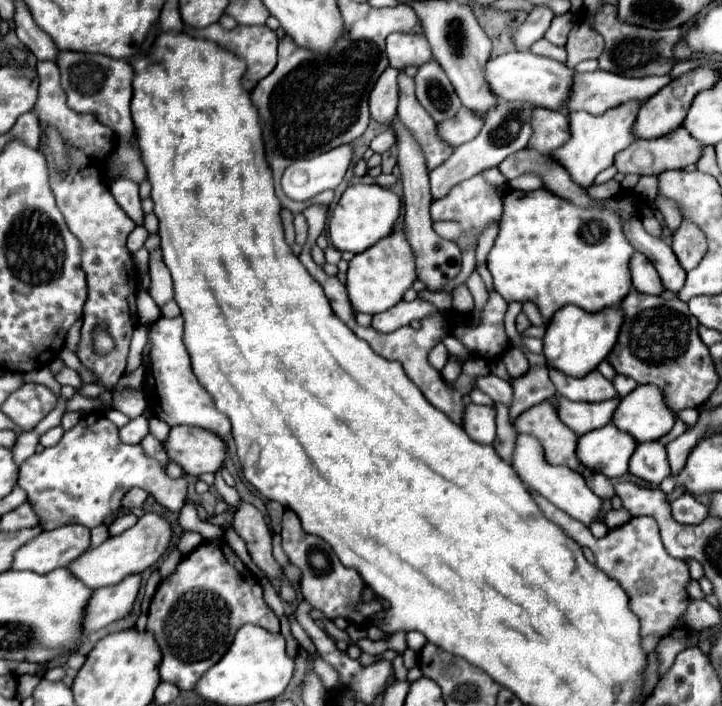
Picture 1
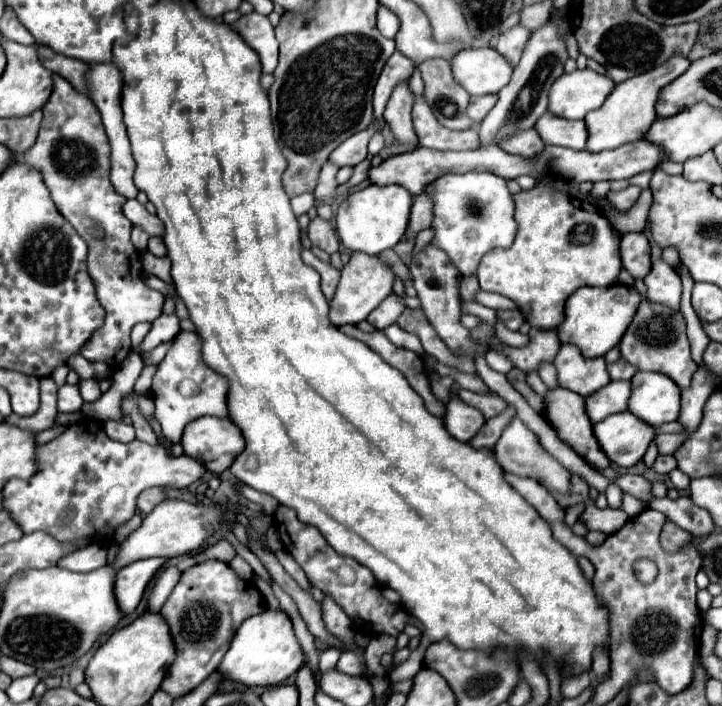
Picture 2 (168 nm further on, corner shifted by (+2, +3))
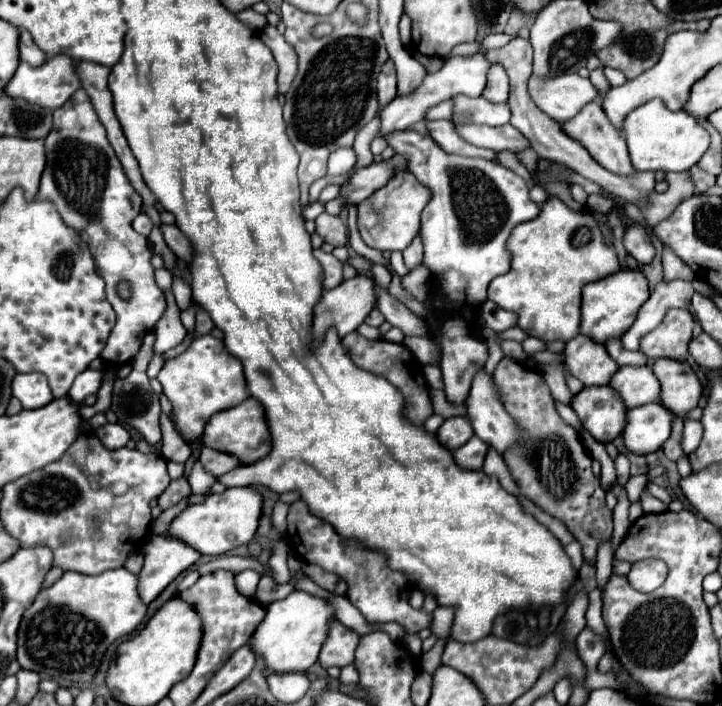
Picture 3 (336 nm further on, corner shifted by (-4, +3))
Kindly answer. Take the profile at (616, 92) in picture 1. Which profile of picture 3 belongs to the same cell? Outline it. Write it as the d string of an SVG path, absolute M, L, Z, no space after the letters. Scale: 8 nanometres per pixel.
M532 73L528 79L528 93L538 109L558 123L566 123L586 103L598 99L598 91L590 79L584 79L576 73L558 75L552 79Z

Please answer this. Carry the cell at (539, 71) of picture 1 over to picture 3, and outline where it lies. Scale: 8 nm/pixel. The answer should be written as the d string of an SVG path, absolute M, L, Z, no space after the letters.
M476 53L476 55L458 55L458 57L446 59L442 69L438 69L438 73L428 73L426 75L426 81L422 81L422 85L418 87L418 93L410 93L408 97L396 97L394 101L390 101L390 105L386 105L382 109L380 135L412 127L414 123L418 123L426 117L428 109L432 109L434 105L438 105L442 101L448 101L456 95L468 95L468 97L482 95L482 91L486 87L488 69L490 69L490 63L480 53Z

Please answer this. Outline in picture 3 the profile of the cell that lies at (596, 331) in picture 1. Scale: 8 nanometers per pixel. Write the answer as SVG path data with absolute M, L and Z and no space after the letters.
M620 269L610 277L588 283L582 289L582 333L598 343L606 343L612 337L620 337L630 325L644 301L648 301L648 279L640 269Z

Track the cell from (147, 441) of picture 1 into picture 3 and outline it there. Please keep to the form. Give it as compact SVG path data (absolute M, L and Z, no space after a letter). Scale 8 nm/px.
M154 331L146 333L142 349L132 361L130 375L126 379L116 379L114 381L114 391L112 391L112 411L116 413L118 421L138 429L142 433L144 441L148 441L150 445L154 445L162 439L162 435L160 435L160 403L158 403L158 395L150 389L150 379L146 375L146 367L148 367L152 355L154 355L154 341L156 341Z

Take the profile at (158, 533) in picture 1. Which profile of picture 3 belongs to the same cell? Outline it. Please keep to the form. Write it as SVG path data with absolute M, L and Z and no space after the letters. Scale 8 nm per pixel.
M254 487L226 489L220 495L208 495L202 503L190 505L188 509L184 509L172 521L168 535L180 541L186 541L202 555L224 555L252 541L258 529L260 515L262 515L262 495Z

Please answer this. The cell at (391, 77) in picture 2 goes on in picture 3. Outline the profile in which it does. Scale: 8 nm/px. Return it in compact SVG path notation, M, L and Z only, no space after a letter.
M388 59L378 75L378 99L380 105L388 105L396 97L396 73L394 63Z

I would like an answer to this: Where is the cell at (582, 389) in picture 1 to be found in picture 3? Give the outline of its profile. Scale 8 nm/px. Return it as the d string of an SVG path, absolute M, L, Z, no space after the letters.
M578 335L576 339L568 341L564 357L568 371L578 377L586 387L608 385L612 375L618 371L618 363L612 361L604 345L586 335Z

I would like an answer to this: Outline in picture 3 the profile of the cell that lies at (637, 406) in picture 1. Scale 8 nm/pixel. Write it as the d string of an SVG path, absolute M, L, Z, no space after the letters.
M662 357L654 361L652 369L662 383L662 393L658 401L664 403L664 407L668 407L674 415L684 415L698 405L704 387L686 361Z

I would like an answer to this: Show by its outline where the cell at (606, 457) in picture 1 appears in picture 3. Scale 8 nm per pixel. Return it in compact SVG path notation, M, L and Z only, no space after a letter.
M648 403L628 411L628 425L624 429L624 443L630 451L638 455L652 453L662 447L670 437L674 413L662 403Z

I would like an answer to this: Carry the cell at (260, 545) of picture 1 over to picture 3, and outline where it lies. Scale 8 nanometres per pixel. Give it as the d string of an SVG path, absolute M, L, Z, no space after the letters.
M340 621L330 623L330 633L328 639L320 651L318 663L328 669L328 667L346 667L354 661L354 651L358 647L360 635L348 627L344 627Z

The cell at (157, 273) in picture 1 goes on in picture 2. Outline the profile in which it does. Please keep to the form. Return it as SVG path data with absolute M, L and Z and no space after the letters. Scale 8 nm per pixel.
M52 75L52 81L54 89L42 109L44 119L38 139L22 157L28 165L42 171L58 211L88 243L88 273L98 287L98 301L106 317L104 325L92 333L80 353L88 361L100 361L116 369L130 353L130 329L140 321L160 317L164 295L142 283L140 253L130 243L132 223L122 213L126 197L118 195L110 183L110 143L98 109L86 95L76 93L64 77Z

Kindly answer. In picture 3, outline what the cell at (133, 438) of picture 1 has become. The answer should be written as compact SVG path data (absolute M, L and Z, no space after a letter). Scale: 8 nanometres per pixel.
M108 423L104 427L98 427L94 435L98 435L98 439L102 441L102 445L106 445L106 449L120 449L130 441L130 435L122 425Z

